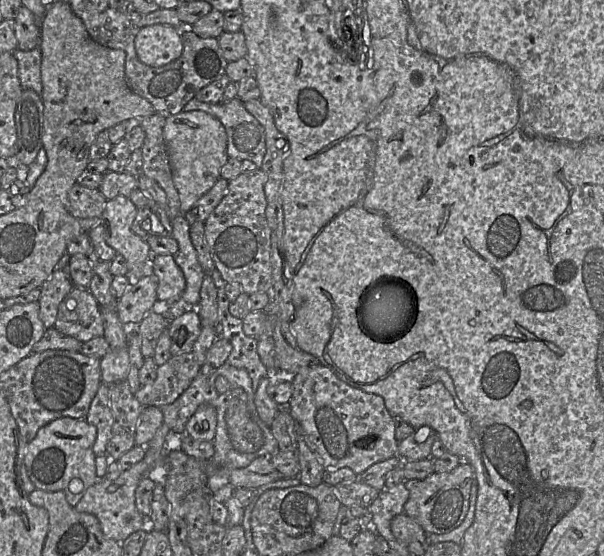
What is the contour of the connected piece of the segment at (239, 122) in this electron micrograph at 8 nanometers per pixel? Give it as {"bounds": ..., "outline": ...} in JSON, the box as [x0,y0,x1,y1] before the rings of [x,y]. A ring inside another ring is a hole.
{"bounds":[183,97,266,169],"outline":[[[236,97],[216,104],[200,102],[193,98],[184,106],[183,111],[203,111],[215,117],[225,128],[228,156],[239,161],[249,160],[258,169],[261,169],[266,153],[265,130],[257,119],[245,109],[243,102],[239,98]]]}

